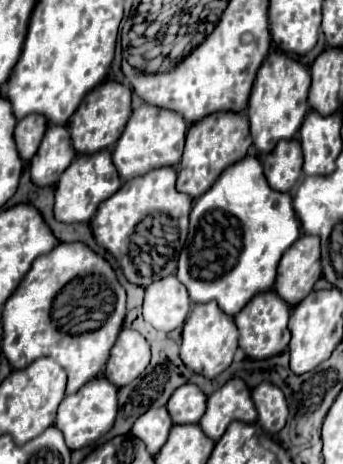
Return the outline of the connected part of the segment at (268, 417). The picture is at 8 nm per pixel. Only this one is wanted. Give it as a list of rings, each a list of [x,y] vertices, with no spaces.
[[[263,382],[251,392],[251,396],[253,396],[255,408],[259,412],[259,418],[257,418],[259,426],[271,436],[277,434],[285,426],[285,420],[289,414],[283,392],[277,386]]]

